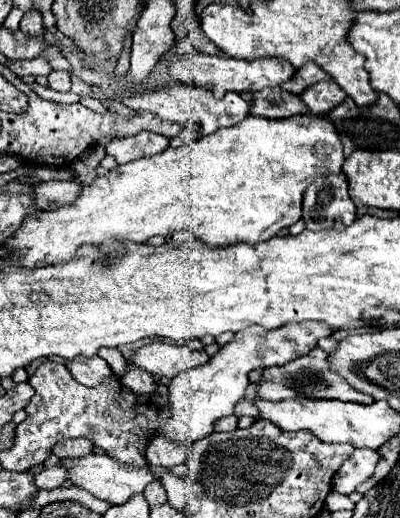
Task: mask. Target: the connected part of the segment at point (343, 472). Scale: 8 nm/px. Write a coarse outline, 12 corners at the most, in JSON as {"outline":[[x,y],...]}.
{"outline":[[355,449],[333,477],[333,489],[351,495],[373,477],[383,457]]}

